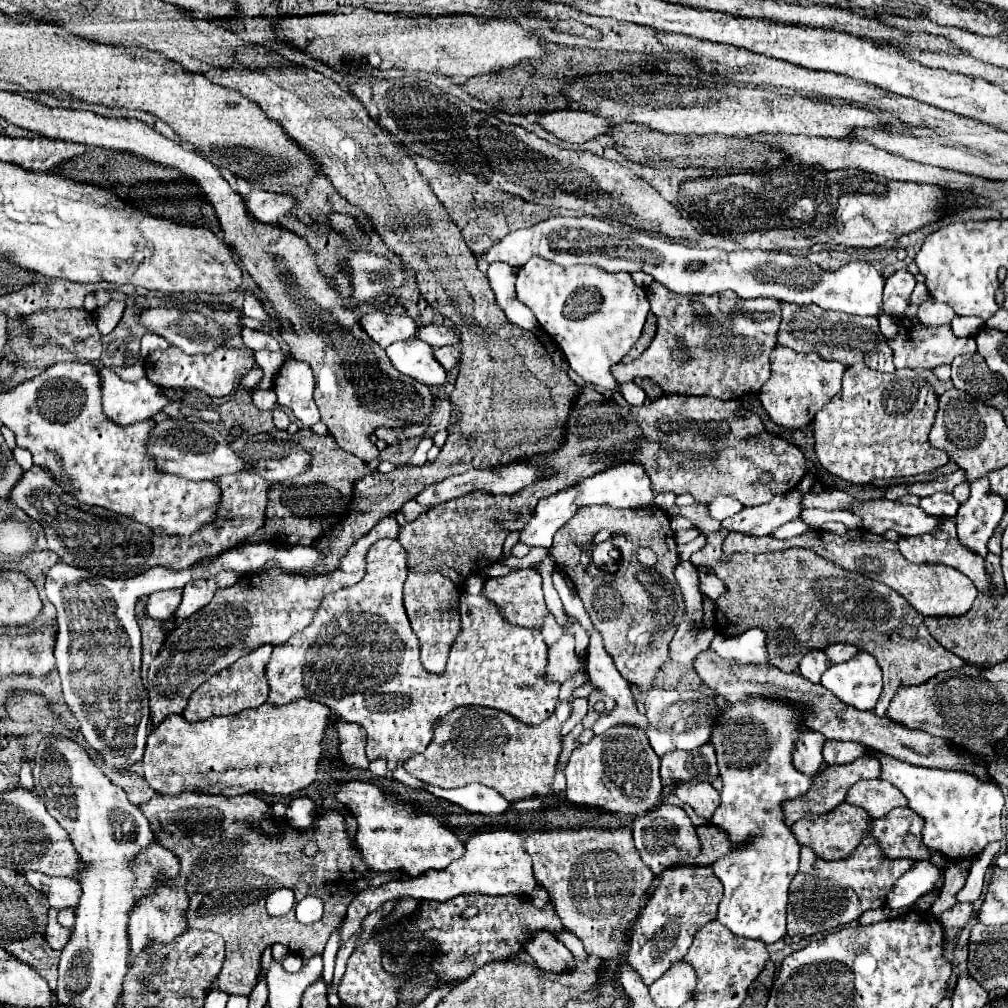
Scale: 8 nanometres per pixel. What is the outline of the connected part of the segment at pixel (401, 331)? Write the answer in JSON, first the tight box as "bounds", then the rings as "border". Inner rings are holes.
{"bounds":[360,312,418,348],"border":[[[368,312],[360,316],[360,326],[364,332],[380,346],[388,348],[392,342],[414,338],[418,326],[408,316],[392,316],[384,312]]]}

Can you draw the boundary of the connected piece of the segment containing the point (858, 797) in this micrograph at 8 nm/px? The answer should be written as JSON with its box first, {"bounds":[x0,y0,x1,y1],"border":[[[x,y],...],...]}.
{"bounds":[846,778,908,818],"border":[[[882,778],[856,782],[856,784],[848,790],[846,802],[864,808],[864,810],[866,810],[868,814],[872,814],[874,818],[884,816],[886,812],[890,812],[890,808],[908,806],[906,796],[904,796],[896,786],[884,782]]]}

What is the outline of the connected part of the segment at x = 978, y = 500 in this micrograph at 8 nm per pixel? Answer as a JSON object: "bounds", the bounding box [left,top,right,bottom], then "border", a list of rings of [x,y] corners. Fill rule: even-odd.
{"bounds":[956,476,1006,558],"border":[[[984,476],[974,480],[970,488],[970,498],[960,506],[956,514],[956,532],[960,544],[984,558],[988,554],[986,544],[1004,514],[1006,502],[998,494],[990,492],[990,484]]]}

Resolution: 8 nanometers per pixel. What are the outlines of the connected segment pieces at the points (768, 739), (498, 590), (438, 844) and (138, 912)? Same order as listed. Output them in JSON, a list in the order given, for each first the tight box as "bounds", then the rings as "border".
[{"bounds":[710,696,814,944],"border":[[[716,696],[716,702],[724,712],[720,712],[720,720],[716,720],[712,730],[710,744],[718,756],[720,778],[724,782],[722,802],[712,816],[712,824],[724,828],[732,844],[740,846],[732,850],[730,856],[722,856],[712,864],[714,876],[724,886],[724,898],[718,908],[718,922],[724,924],[738,936],[762,940],[764,944],[772,944],[784,938],[786,934],[786,902],[788,902],[788,886],[794,874],[798,872],[798,852],[800,844],[792,836],[792,830],[784,824],[782,804],[786,800],[794,800],[804,796],[811,788],[814,777],[798,774],[792,761],[792,753],[796,748],[796,736],[804,730],[804,720],[808,712],[790,700],[774,700],[766,696],[748,696],[744,702],[726,702],[722,696]]]},{"bounds":[484,568,548,628],"border":[[[532,568],[514,570],[508,576],[500,576],[500,578],[488,578],[486,584],[484,584],[484,596],[488,600],[496,602],[502,616],[512,624],[530,626],[530,628],[534,628],[534,626],[542,628],[542,622],[544,622],[544,618],[548,614],[544,594],[542,594],[542,578]]]},{"bounds":[336,782,464,878],"border":[[[346,782],[340,786],[336,796],[344,806],[352,810],[352,814],[358,820],[356,846],[368,870],[374,872],[400,870],[414,878],[430,868],[434,870],[446,868],[446,864],[458,860],[464,854],[464,844],[460,844],[454,832],[444,828],[436,820],[436,816],[416,812],[412,806],[398,802],[394,794],[386,796],[382,790],[376,790],[374,784]]]},{"bounds":[128,888,188,956],"border":[[[162,888],[154,896],[140,898],[134,904],[130,912],[130,922],[128,922],[130,954],[138,956],[152,942],[170,944],[176,936],[184,934],[186,932],[186,910],[188,910],[188,894],[182,888]]]}]

